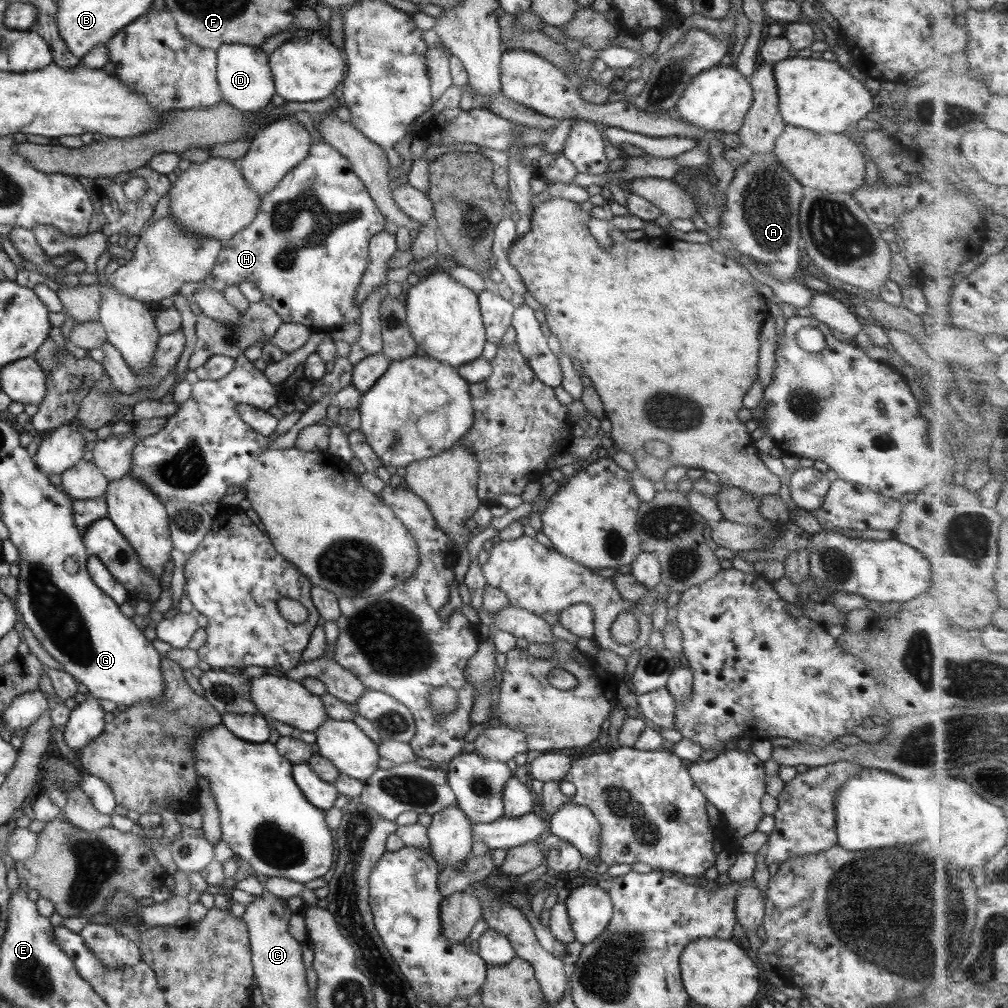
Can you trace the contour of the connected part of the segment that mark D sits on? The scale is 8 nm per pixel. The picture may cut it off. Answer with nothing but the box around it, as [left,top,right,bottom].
[216,44,275,113]

